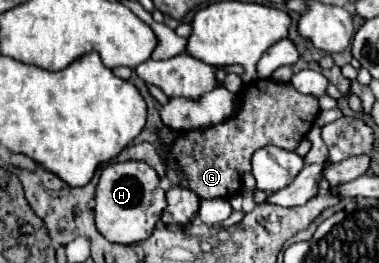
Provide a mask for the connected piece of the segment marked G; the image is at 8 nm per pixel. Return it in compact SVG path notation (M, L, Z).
M259 78L243 84L237 94L237 110L227 120L209 128L177 132L171 144L155 144L167 164L167 178L183 188L193 190L199 198L233 198L243 188L243 174L251 172L251 156L265 146L295 150L307 136L319 114L319 100L301 94L291 82Z

